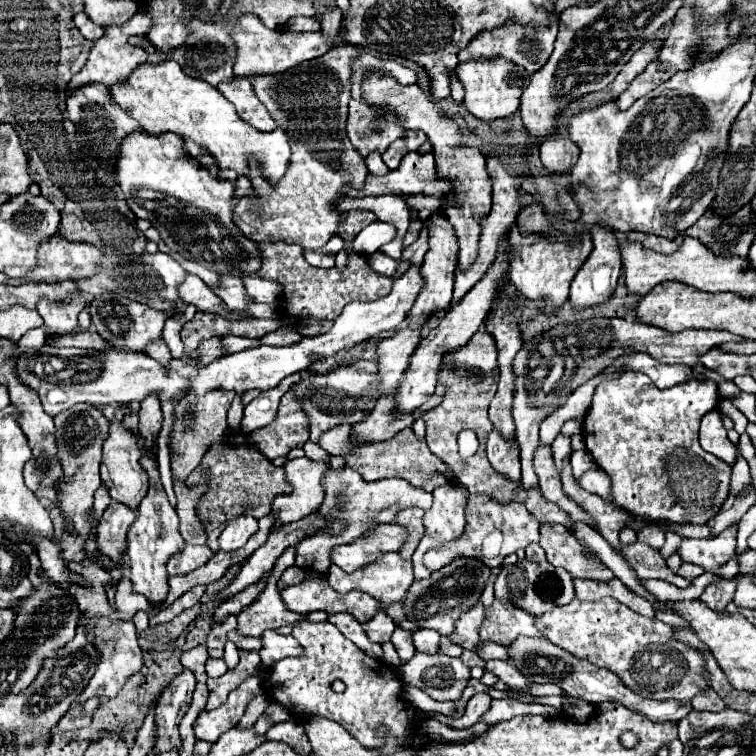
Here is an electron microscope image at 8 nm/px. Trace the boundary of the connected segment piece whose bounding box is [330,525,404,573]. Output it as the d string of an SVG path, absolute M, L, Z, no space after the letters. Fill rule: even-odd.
M376 525L374 529L368 529L364 537L338 545L330 551L330 561L338 565L342 571L352 573L354 569L360 569L376 557L388 553L388 551L398 551L404 541L404 529L400 525Z

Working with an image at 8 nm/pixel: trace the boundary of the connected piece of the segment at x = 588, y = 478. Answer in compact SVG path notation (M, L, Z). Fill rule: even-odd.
M592 467L588 469L582 477L580 477L580 485L590 491L590 493L596 493L600 495L602 499L608 501L608 495L610 495L610 481L608 481L608 475L598 469L598 467Z

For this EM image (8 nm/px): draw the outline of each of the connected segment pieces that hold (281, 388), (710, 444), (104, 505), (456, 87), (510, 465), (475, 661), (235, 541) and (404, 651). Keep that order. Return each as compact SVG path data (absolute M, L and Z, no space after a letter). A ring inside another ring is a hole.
M288 377L284 381L280 381L280 385L260 393L252 403L246 405L244 409L244 417L242 417L242 431L246 433L252 433L254 429L260 429L264 425L268 425L274 417L276 417L276 409L278 409L278 403L282 399L282 395L294 385L294 381L288 381Z
M708 413L700 425L700 445L720 457L724 463L734 465L738 459L738 447L732 445L726 437L726 429L720 421L720 413Z
M100 487L100 489L96 491L96 495L94 495L94 507L92 507L92 517L94 517L94 521L100 521L102 513L108 509L110 501L112 501L112 499L108 497L108 491L106 491L104 487Z
M450 71L448 77L450 77L450 89L452 89L454 103L462 103L462 99L464 99L464 87L462 87L462 83L458 81L458 77L456 77L454 71Z
M496 429L490 431L488 437L488 461L494 465L494 469L512 481L520 481L520 449L516 441L504 439Z
M464 651L460 659L462 659L462 663L464 663L466 667L470 667L470 669L472 669L472 667L484 667L484 665L486 665L486 661L480 659L476 651Z
M240 515L236 519L232 519L226 529L220 533L220 549L222 551L236 551L240 547L246 545L246 541L256 533L256 525L258 521L254 517L246 517L246 515Z
M398 627L398 629L394 631L390 643L392 643L394 649L398 651L398 657L400 657L402 663L406 663L406 661L416 653L416 649L414 649L414 645L412 645L412 633L406 631L406 629L402 629L402 627Z

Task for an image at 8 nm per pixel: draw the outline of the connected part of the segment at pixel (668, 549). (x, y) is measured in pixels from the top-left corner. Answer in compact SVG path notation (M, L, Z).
M667 531L665 544L662 549L660 549L660 553L662 553L664 557L670 557L672 553L675 553L677 551L682 540L683 538L677 533L673 531Z

